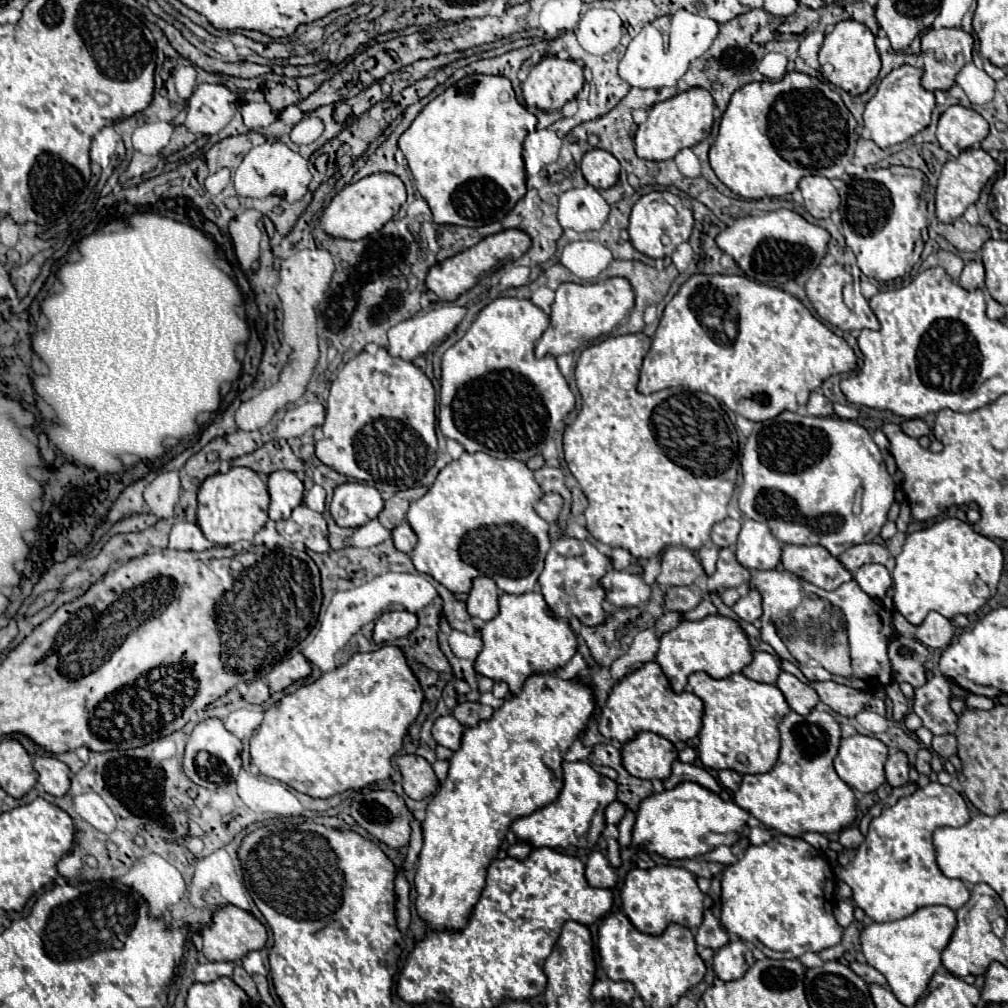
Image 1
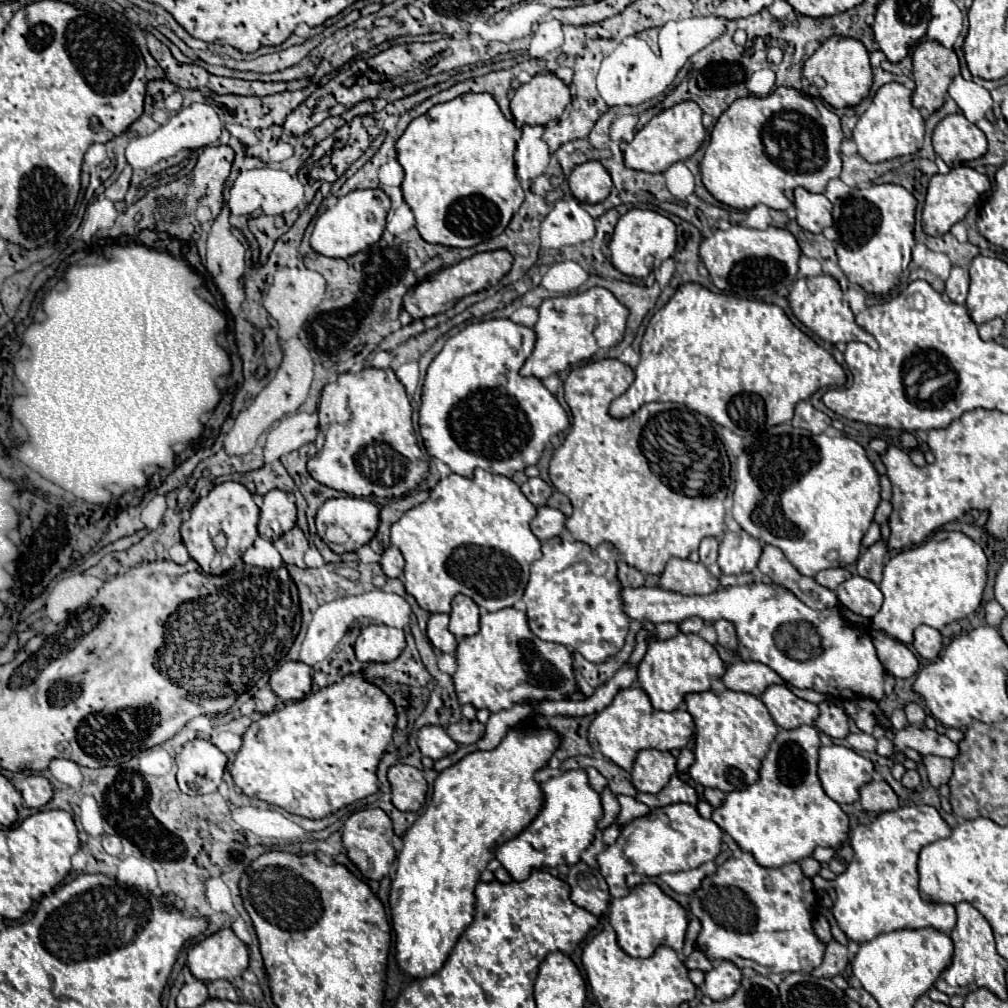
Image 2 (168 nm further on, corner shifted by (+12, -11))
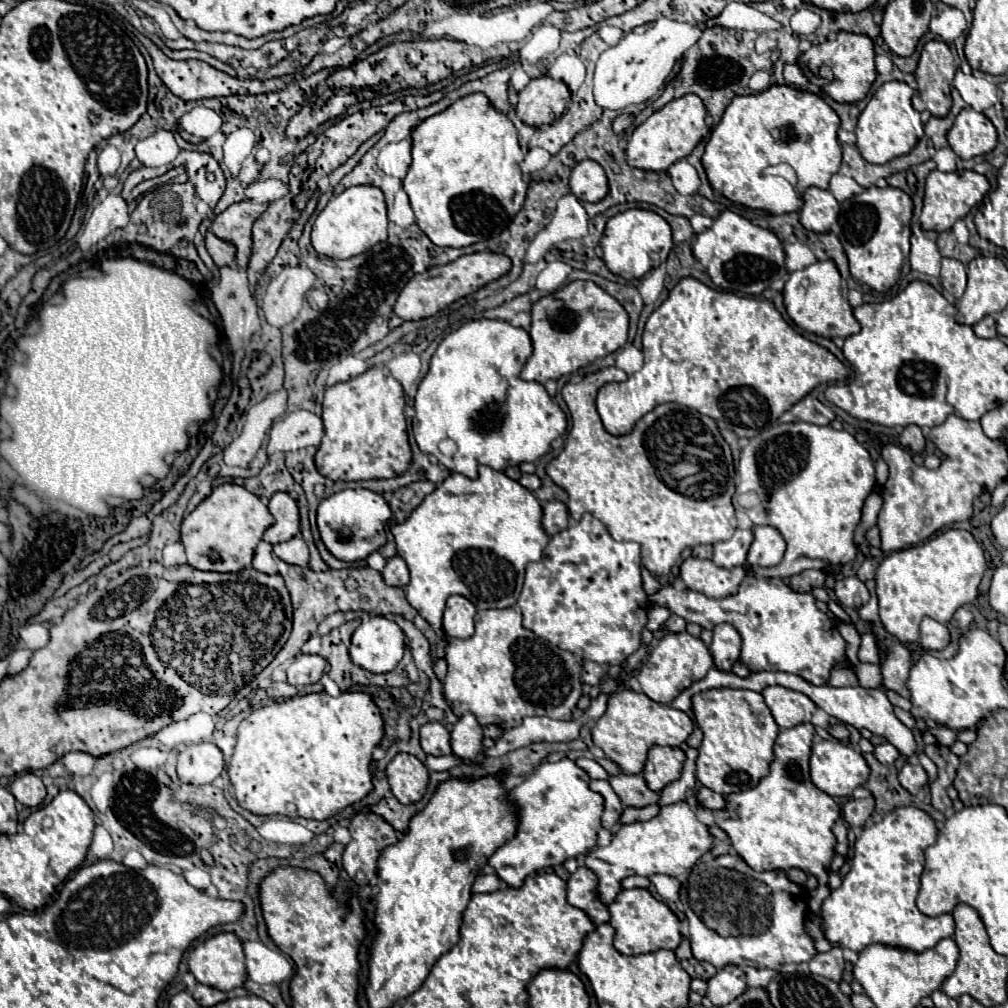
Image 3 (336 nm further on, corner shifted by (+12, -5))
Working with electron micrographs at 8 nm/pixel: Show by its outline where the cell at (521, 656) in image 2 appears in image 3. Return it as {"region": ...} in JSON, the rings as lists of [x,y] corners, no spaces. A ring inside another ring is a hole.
{"region":[[[515,608],[503,610],[479,610],[475,614],[475,634],[467,640],[451,638],[447,646],[447,678],[445,700],[457,716],[471,712],[477,716],[481,726],[497,724],[505,730],[521,724],[525,716],[549,716],[557,720],[573,720],[573,710],[583,694],[581,684],[581,662],[567,650],[561,650],[547,640],[535,636],[521,626],[521,612]]]}

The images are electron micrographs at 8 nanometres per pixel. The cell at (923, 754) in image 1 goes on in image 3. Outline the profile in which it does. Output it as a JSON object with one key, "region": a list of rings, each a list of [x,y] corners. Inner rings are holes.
{"region":[[[907,762],[899,772],[899,782],[907,792],[917,794],[929,782],[929,776],[919,762]]]}

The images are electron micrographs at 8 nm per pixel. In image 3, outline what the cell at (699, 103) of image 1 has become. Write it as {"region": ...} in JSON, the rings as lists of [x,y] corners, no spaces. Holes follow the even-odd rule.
{"region":[[[695,94],[671,100],[661,110],[651,114],[643,124],[639,124],[627,142],[627,164],[641,170],[665,172],[673,162],[691,154],[691,150],[709,134],[705,124],[705,106]]]}

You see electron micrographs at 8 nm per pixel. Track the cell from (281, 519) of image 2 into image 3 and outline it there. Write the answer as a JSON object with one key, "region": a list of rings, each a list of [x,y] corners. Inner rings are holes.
{"region":[[[277,492],[275,496],[271,496],[269,512],[273,514],[275,524],[265,532],[263,536],[265,542],[269,544],[287,542],[299,534],[299,508],[289,494]]]}

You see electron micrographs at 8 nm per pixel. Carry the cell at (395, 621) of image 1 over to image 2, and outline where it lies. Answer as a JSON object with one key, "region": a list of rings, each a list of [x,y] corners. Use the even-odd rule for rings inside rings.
{"region":[[[369,624],[361,630],[355,642],[355,654],[359,662],[391,662],[405,646],[403,630],[383,624]]]}

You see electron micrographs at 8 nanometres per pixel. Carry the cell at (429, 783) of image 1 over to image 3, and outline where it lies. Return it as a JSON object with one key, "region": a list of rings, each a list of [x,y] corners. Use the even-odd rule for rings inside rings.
{"region":[[[399,752],[387,764],[385,774],[387,774],[387,780],[389,780],[393,796],[401,804],[415,804],[427,792],[429,770],[423,766],[421,760],[417,760],[411,754]]]}

